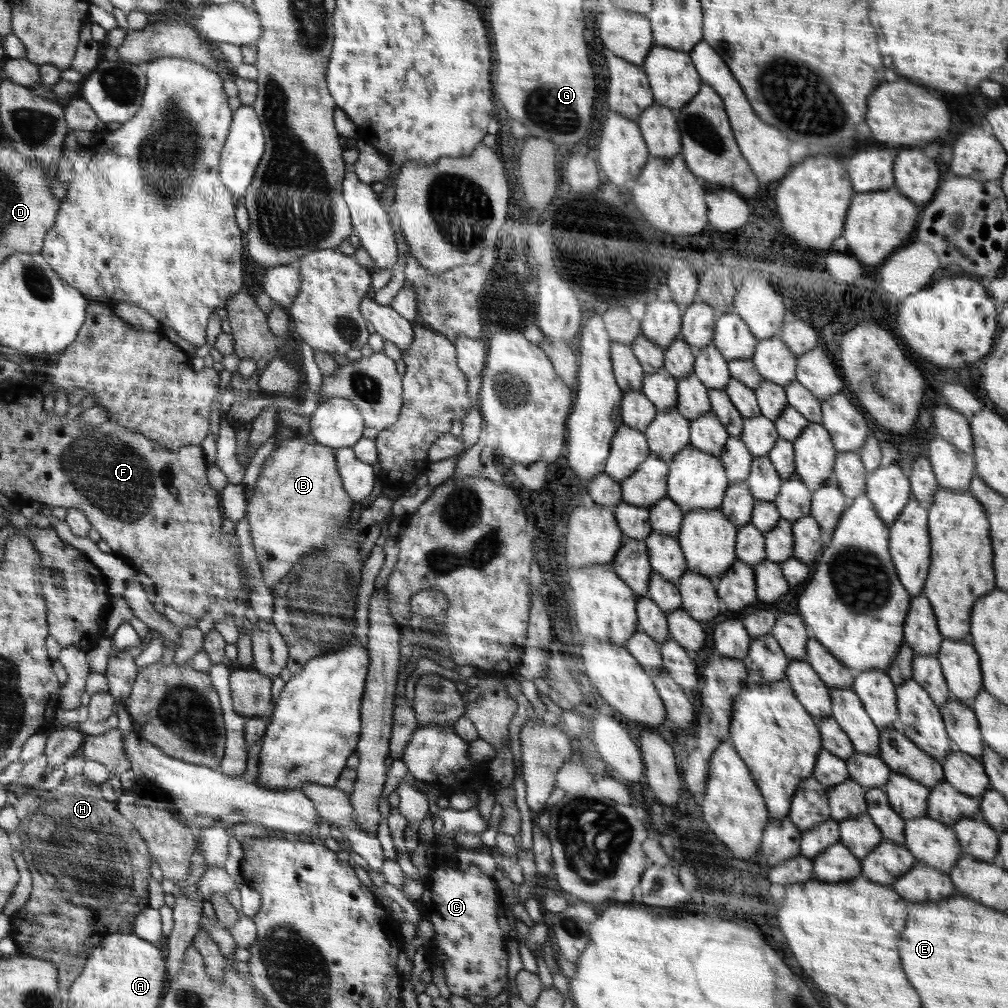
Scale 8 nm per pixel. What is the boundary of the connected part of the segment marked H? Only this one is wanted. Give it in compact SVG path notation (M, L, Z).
M83 774L66 777L54 790L46 790L40 796L28 794L19 801L12 800L12 806L20 820L17 829L22 833L26 848L30 849L27 869L33 885L26 904L10 916L13 926L10 937L14 939L20 954L54 963L60 971L61 987L68 990L85 968L89 952L84 943L90 937L98 940L114 932L133 932L133 922L148 906L151 854L148 854L144 838L138 836L137 827L132 826L114 804L102 798L99 783Z

